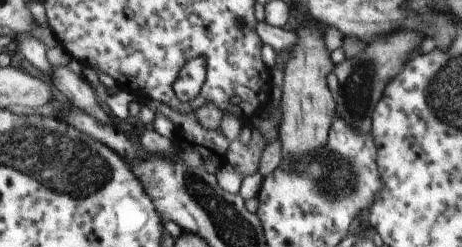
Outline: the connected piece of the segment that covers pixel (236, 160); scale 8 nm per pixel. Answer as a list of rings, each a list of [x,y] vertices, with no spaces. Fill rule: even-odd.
[[[256,128],[249,145],[245,145],[239,140],[232,143],[226,155],[227,163],[242,171],[244,176],[257,173],[267,144],[268,141],[264,138],[264,133]]]

